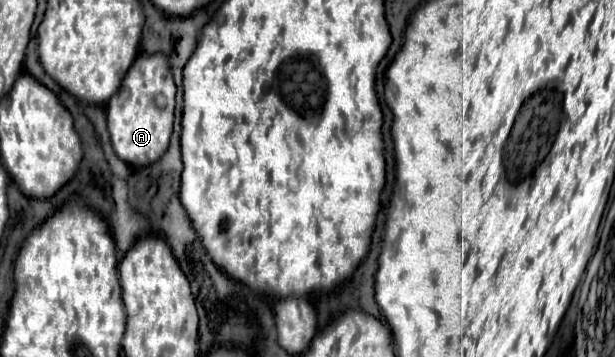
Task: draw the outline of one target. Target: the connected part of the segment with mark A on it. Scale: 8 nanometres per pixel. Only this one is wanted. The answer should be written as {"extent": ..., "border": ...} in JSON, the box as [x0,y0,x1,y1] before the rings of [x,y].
{"extent":[107,53,175,167],"border":[[[141,53],[127,71],[121,89],[107,103],[107,127],[115,155],[131,167],[149,167],[163,157],[173,133],[175,83],[163,53]]]}

